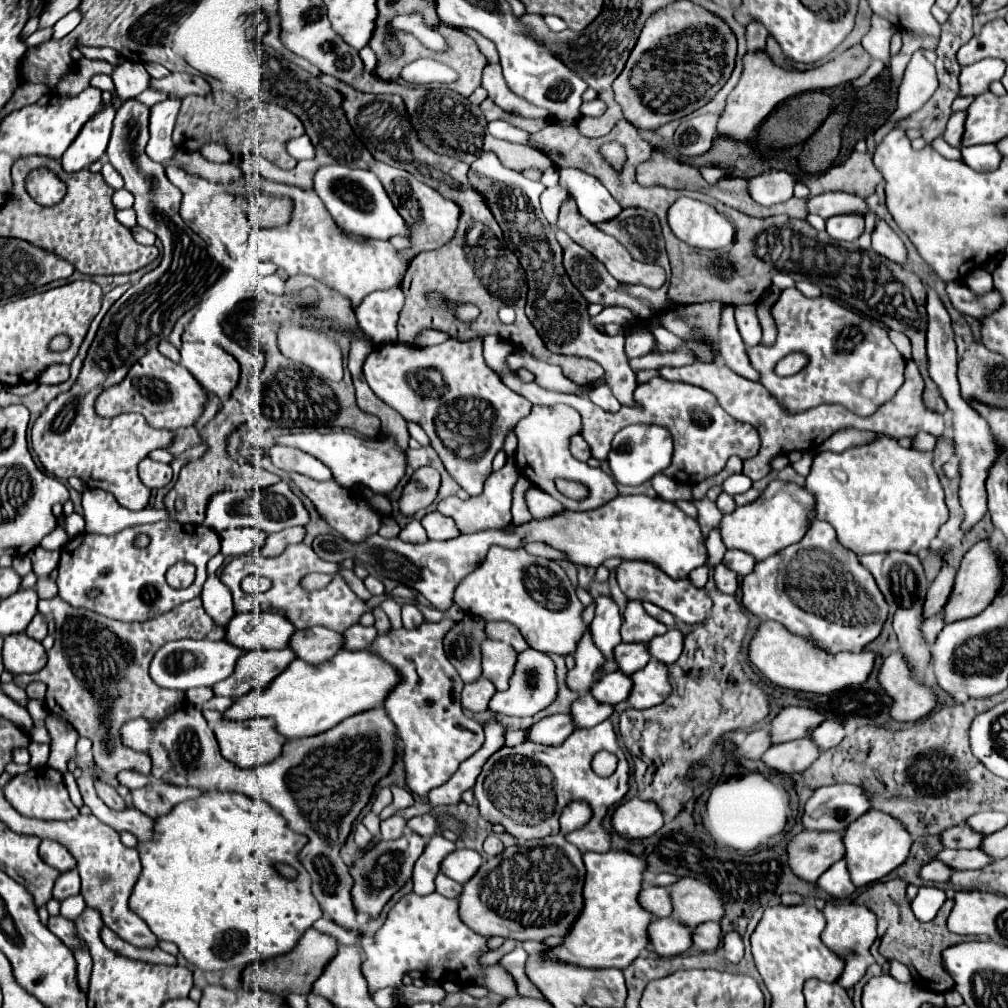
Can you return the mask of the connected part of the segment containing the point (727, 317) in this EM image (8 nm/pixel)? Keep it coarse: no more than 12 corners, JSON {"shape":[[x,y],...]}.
{"shape":[[732,306],[722,308],[720,358],[736,374],[758,380],[746,356]]}

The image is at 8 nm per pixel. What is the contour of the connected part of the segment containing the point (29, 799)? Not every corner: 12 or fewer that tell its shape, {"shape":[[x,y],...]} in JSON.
{"shape":[[30,770],[4,786],[4,798],[28,818],[70,820],[58,770]]}

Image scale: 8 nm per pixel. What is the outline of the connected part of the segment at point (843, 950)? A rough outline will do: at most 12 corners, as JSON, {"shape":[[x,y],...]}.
{"shape":[[826,904],[822,942],[844,960],[852,988],[874,962],[876,916],[866,906]]}

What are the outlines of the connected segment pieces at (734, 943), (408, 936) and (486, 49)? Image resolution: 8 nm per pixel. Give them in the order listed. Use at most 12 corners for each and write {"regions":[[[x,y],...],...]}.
{"regions":[[[738,932],[726,934],[724,956],[738,964],[744,956]],[[402,896],[364,948],[370,992],[406,970],[518,994],[456,899]],[[458,28],[472,36],[488,63],[498,63],[499,55],[494,42],[480,36],[476,30]]]}

